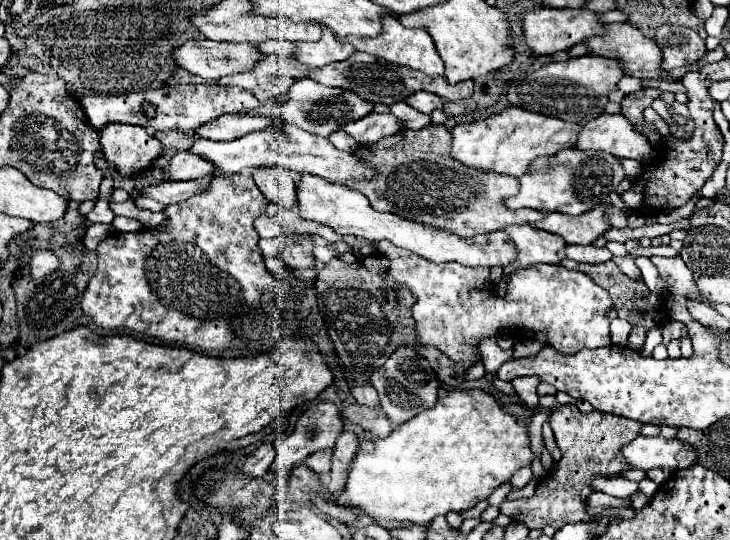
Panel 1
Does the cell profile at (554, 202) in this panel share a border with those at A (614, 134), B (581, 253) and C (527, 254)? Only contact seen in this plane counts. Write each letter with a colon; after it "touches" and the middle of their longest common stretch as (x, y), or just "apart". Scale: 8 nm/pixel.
A: touches (596, 150)
B: apart
C: apart

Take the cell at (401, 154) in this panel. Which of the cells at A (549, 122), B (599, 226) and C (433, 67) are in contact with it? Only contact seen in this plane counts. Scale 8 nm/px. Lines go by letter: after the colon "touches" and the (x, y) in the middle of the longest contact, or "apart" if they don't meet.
A: touches (472, 166)
B: touches (539, 219)
C: apart

